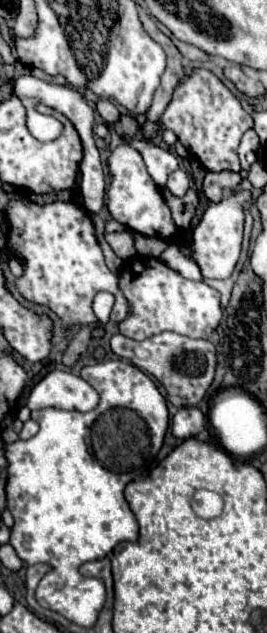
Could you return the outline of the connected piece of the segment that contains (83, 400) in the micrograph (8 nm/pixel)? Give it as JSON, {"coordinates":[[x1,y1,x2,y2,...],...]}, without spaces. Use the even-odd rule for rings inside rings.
{"coordinates":[[50,371,28,397,30,409,76,409,92,411,98,405,98,393,70,371]]}

